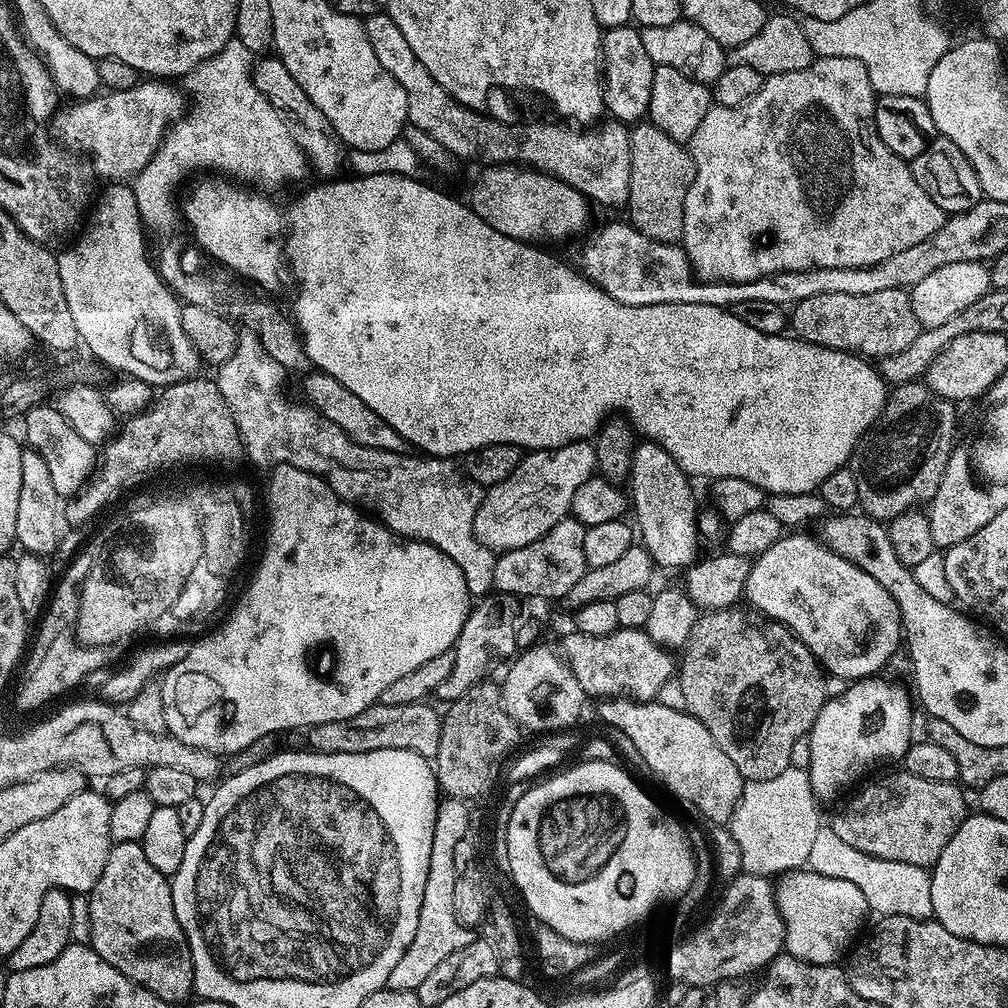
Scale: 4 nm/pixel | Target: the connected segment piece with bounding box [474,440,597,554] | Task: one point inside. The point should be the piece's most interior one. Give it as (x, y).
(539, 494)

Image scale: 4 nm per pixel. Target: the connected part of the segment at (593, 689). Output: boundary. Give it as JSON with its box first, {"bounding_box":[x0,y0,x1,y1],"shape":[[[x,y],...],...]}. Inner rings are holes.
{"bounding_box":[562,627,677,702],"shape":[[[619,627],[614,634],[606,634],[602,638],[575,630],[569,632],[564,640],[562,659],[589,697],[652,702],[677,671],[677,661],[672,661],[673,653],[658,646],[643,628]]]}

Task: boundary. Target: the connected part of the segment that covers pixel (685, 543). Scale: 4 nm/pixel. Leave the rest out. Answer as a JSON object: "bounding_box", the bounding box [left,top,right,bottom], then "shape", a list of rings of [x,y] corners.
{"bounding_box":[630,440,702,568],"shape":[[[644,440],[633,447],[630,504],[634,512],[636,508],[639,539],[659,567],[661,564],[664,568],[688,568],[700,552],[702,537],[691,483],[688,473],[674,462],[670,454],[666,454],[662,445]]]}

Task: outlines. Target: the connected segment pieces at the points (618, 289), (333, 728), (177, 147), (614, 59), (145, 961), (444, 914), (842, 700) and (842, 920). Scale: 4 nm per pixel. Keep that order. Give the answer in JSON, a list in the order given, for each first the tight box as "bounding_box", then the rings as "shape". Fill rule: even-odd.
[{"bounding_box":[583,223,846,309],"shape":[[[631,223],[608,224],[601,232],[596,232],[588,240],[584,248],[583,275],[603,290],[610,298],[622,302],[626,306],[650,306],[651,304],[709,304],[719,308],[731,309],[737,304],[754,302],[774,302],[791,306],[806,298],[814,298],[814,294],[846,294],[840,288],[840,280],[844,276],[844,268],[811,268],[797,272],[779,272],[773,276],[763,276],[750,282],[720,282],[697,278],[688,263],[688,256],[683,247],[676,244],[663,244],[643,236]]]},{"bounding_box":[307,702,442,758],"shape":[[[421,702],[406,706],[372,704],[362,714],[342,722],[326,722],[307,729],[307,747],[313,752],[326,754],[358,754],[370,750],[410,750],[425,758],[438,754],[438,741],[442,738],[441,713],[431,708],[431,703]]]},{"bounding_box":[134,38,309,229],"shape":[[[233,38],[183,77],[182,83],[204,101],[192,113],[176,120],[160,148],[151,153],[152,161],[145,163],[134,178],[140,219],[149,229],[171,226],[176,212],[178,216],[172,195],[199,168],[217,168],[256,184],[284,184],[287,180],[302,179],[304,171],[309,171],[308,159],[294,138],[290,138],[286,122],[282,122],[278,110],[258,90],[252,77],[253,67],[254,53],[241,40]]]},{"bounding_box":[600,26,654,126],"shape":[[[632,26],[607,29],[600,42],[602,57],[602,95],[607,115],[632,126],[648,116],[650,86],[654,86],[654,70],[650,54],[642,46],[639,31]]]},{"bounding_box":[88,842,193,1006],"shape":[[[139,842],[113,844],[108,851],[106,866],[102,866],[102,878],[98,878],[88,896],[88,905],[92,919],[90,947],[102,958],[106,958],[110,966],[114,966],[133,984],[148,988],[158,998],[173,1006],[180,1006],[188,995],[193,995],[192,955],[186,934],[178,922],[178,914],[174,914],[172,885],[169,877],[150,866]]]},{"bounding_box":[386,798,474,992],"shape":[[[444,798],[436,809],[436,825],[432,839],[430,866],[426,874],[426,890],[422,894],[422,910],[418,910],[418,930],[414,930],[414,942],[406,946],[406,954],[398,958],[386,987],[390,990],[415,992],[427,978],[454,950],[462,950],[474,938],[473,929],[463,928],[456,917],[456,848],[466,833],[469,805],[463,800]]]},{"bounding_box":[806,678,914,802],"shape":[[[865,678],[849,683],[845,687],[848,689],[841,696],[833,695],[825,700],[822,710],[814,722],[810,733],[812,742],[808,748],[808,764],[806,763],[806,766],[810,771],[813,792],[820,802],[832,800],[843,788],[851,789],[857,782],[863,781],[869,775],[867,772],[875,764],[884,764],[887,760],[903,761],[904,756],[914,743],[914,737],[912,737],[913,697],[910,692],[910,697],[908,697],[908,692],[902,685],[895,684],[892,680],[880,679]]]},{"bounding_box":[778,870,869,964],"shape":[[[815,870],[785,871],[779,880],[778,903],[784,919],[784,946],[787,955],[796,956],[807,964],[836,964],[839,956],[853,947],[854,940],[851,940],[851,936],[863,926],[864,915],[869,915],[866,894],[862,894],[862,890],[854,886],[854,882],[823,876]]]}]

